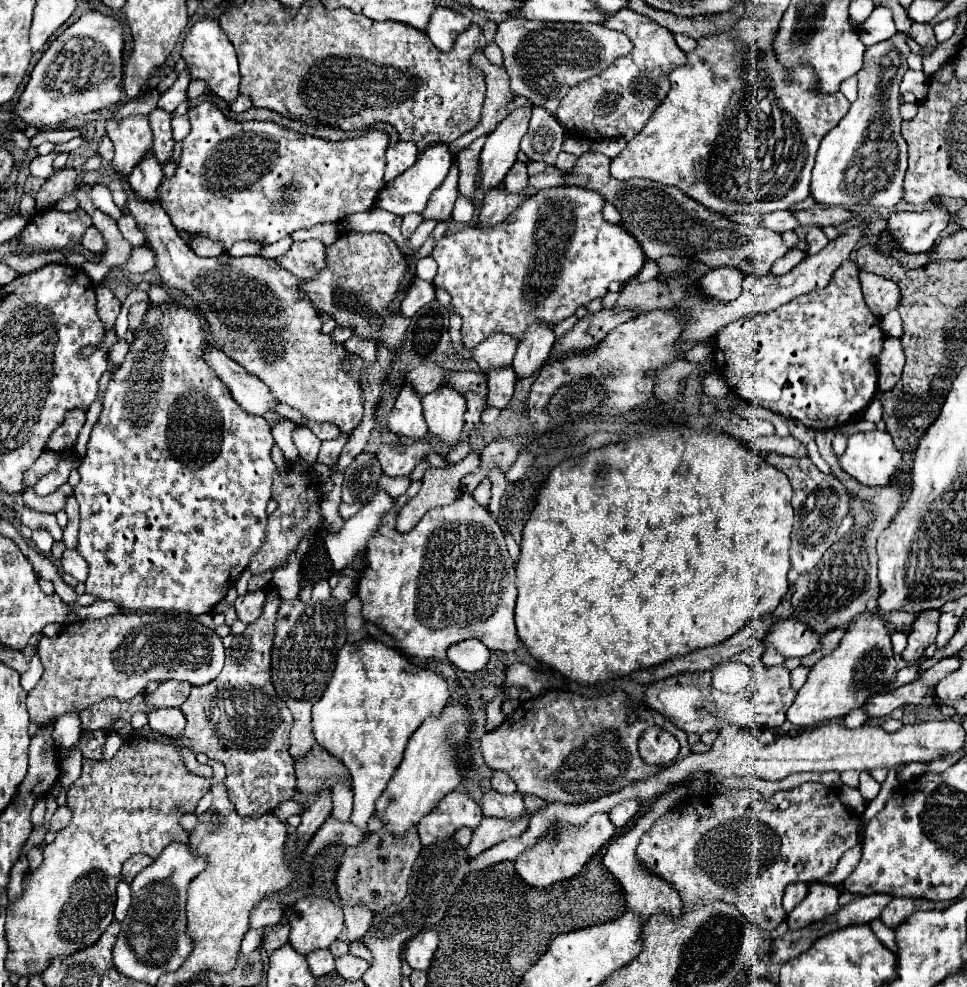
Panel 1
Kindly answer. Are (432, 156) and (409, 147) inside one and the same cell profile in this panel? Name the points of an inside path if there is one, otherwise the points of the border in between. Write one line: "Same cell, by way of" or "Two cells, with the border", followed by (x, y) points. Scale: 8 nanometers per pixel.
Two cells, with the border (386, 182), (394, 180), (399, 174), (411, 168), (417, 161), (419, 152)

